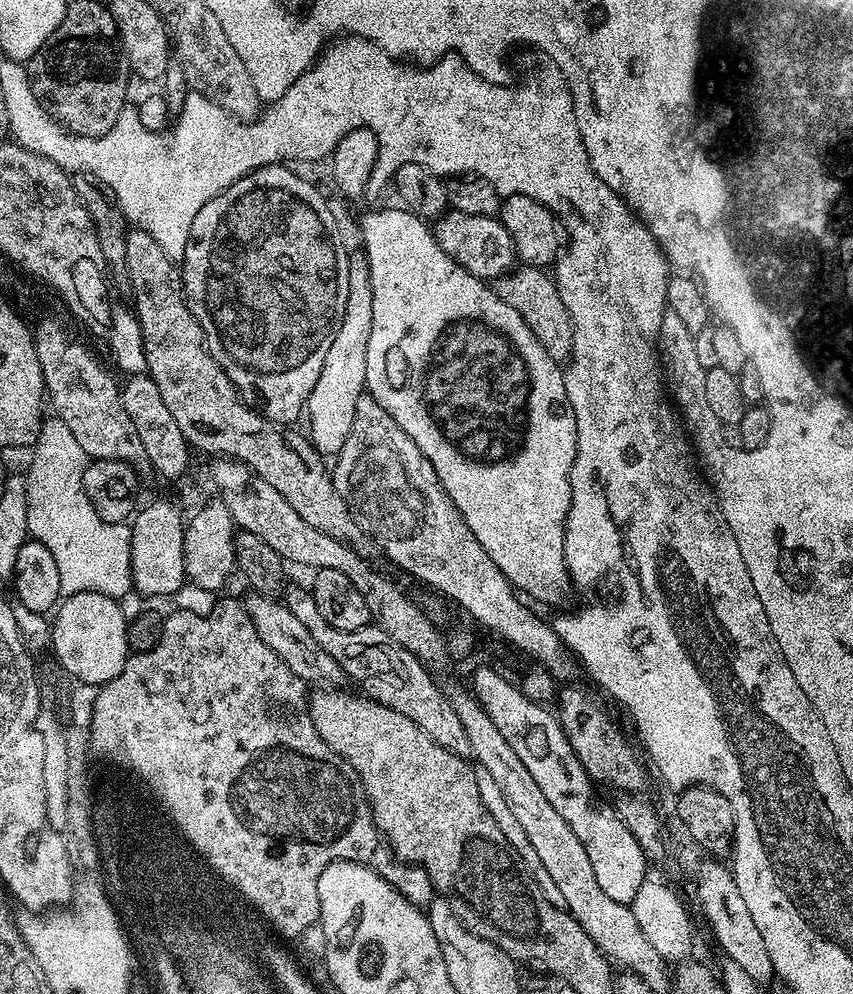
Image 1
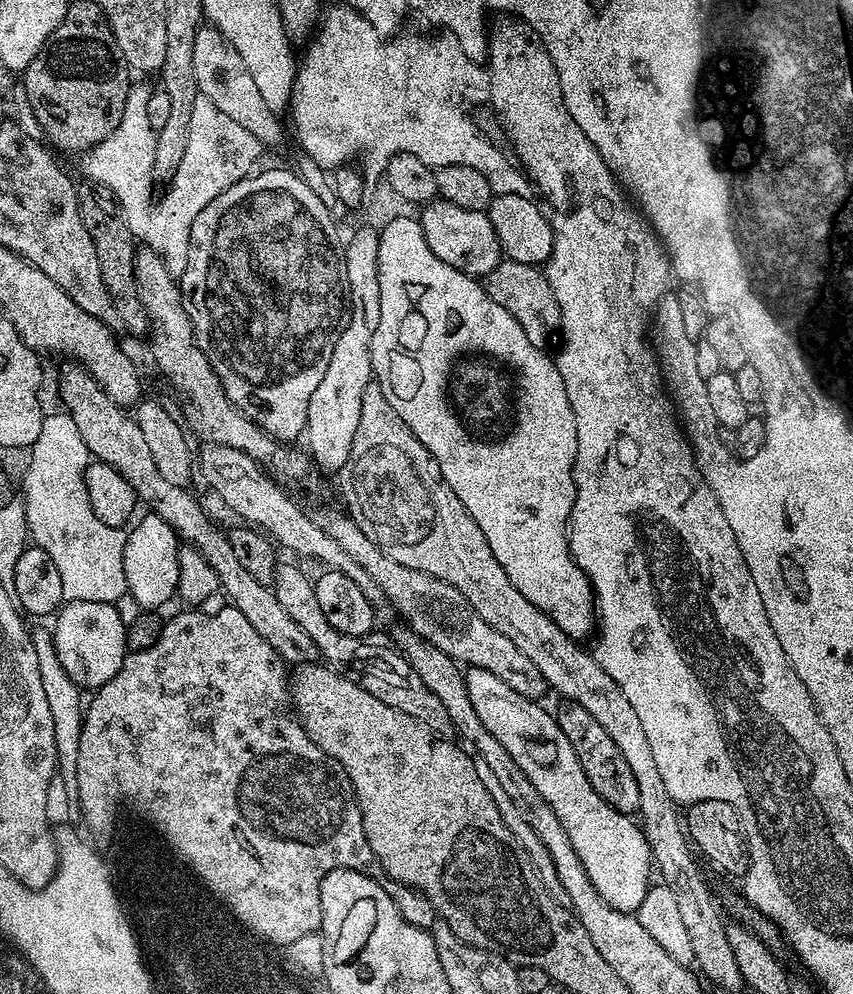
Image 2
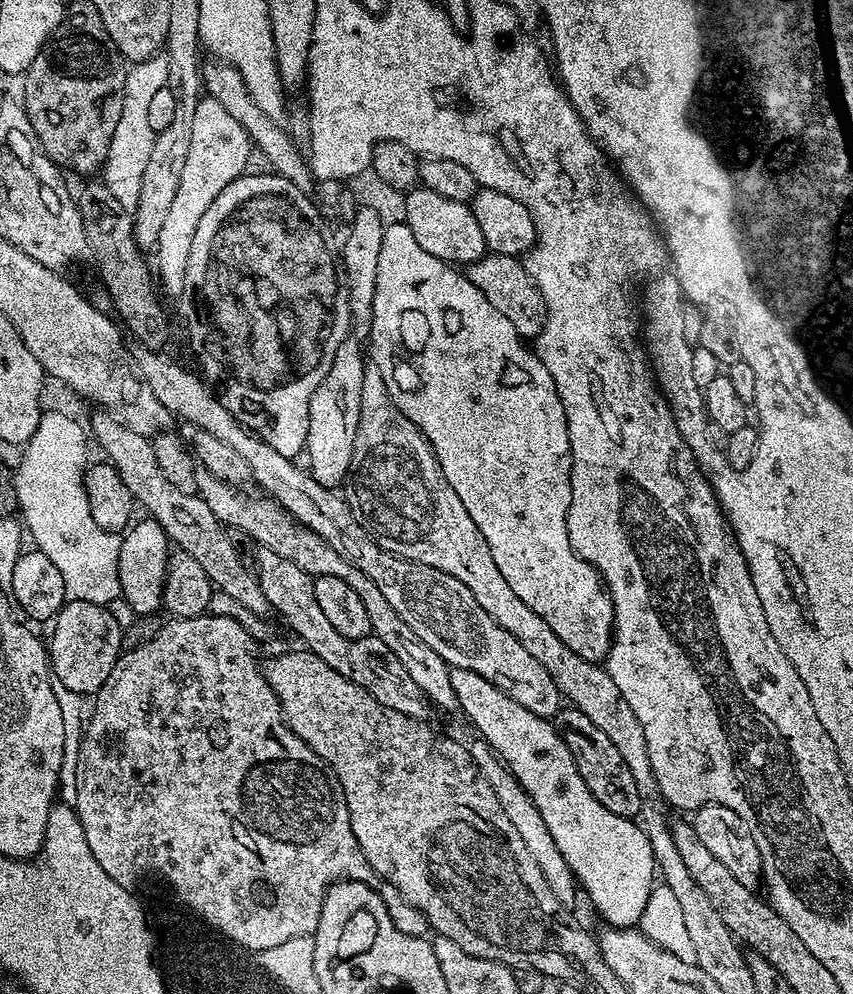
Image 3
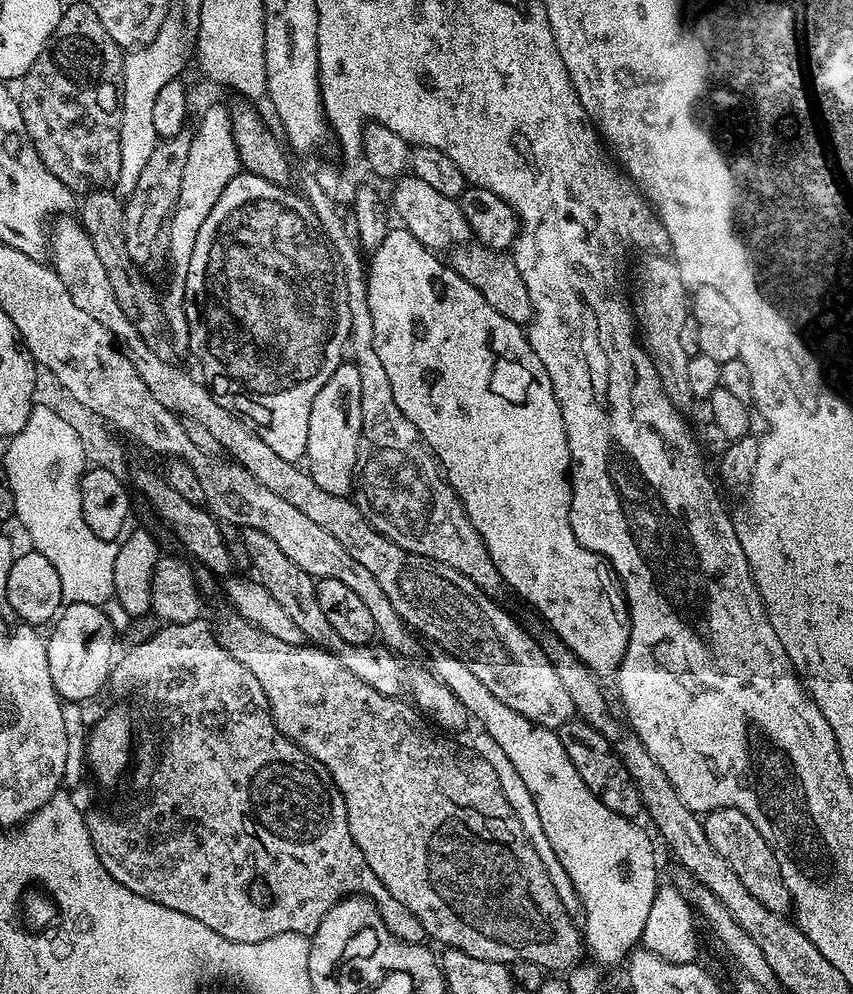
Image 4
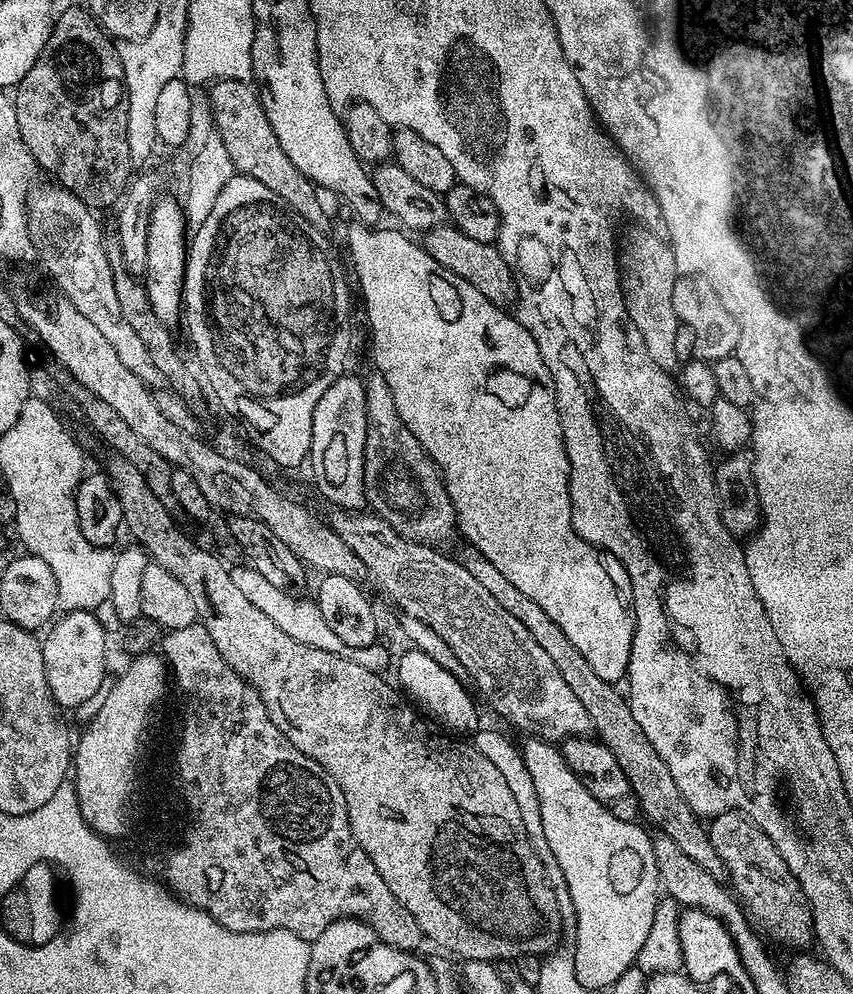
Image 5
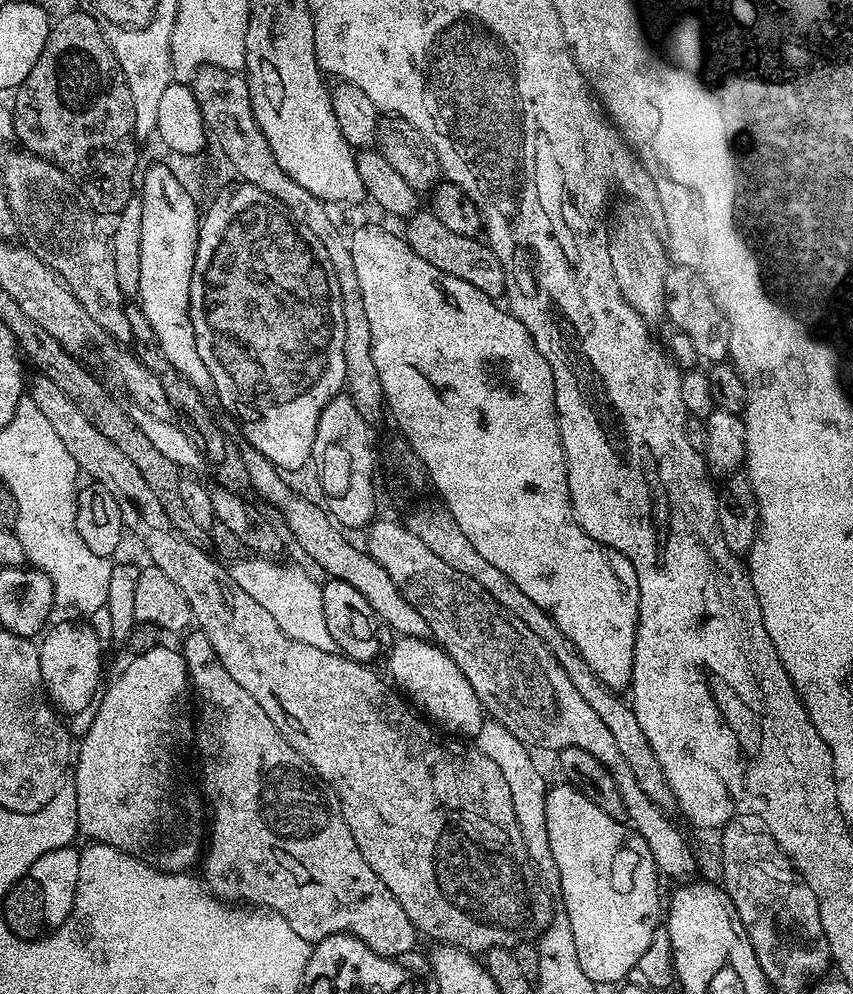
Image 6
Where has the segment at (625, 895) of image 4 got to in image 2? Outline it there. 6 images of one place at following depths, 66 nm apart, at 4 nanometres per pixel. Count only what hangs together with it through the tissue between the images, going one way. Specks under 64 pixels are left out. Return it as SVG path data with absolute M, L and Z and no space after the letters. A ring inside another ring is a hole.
M469 667L464 672L466 682L466 694L470 694L470 703L478 714L482 726L502 742L502 747L508 751L510 758L518 762L522 774L530 778L530 786L534 786L536 795L554 810L558 816L558 822L562 824L562 830L566 830L566 838L570 838L570 846L574 846L574 854L582 861L586 874L590 874L590 882L594 882L594 890L602 894L602 898L614 910L635 913L650 887L648 875L653 875L654 865L652 863L652 851L644 837L644 829L629 813L614 810L590 786L590 778L582 771L582 762L578 762L578 754L574 754L574 746L566 739L566 734L558 726L555 715L543 708L543 703L526 698L518 694L518 690L510 690L502 678L490 674L490 670Z

